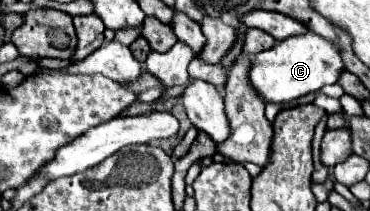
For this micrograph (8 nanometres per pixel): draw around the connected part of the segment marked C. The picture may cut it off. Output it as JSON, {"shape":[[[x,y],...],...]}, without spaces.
{"shape":[[[308,31],[276,41],[272,49],[258,53],[250,67],[250,81],[266,101],[284,103],[320,91],[324,85],[336,83],[342,71],[344,71],[344,61],[338,53],[338,47],[332,41],[326,41],[324,37]]]}

